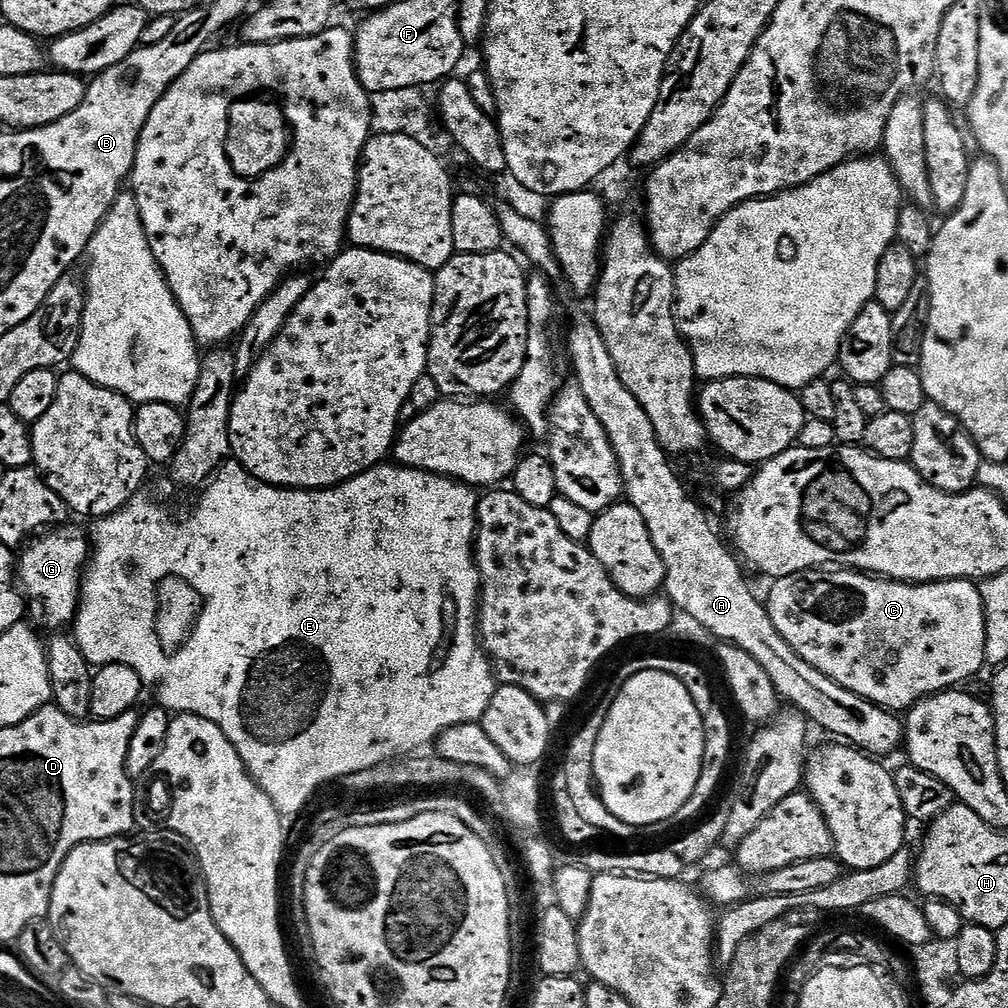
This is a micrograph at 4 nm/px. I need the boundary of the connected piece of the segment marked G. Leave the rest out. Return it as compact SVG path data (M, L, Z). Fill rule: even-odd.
M67 528L37 535L18 556L18 584L30 605L30 616L37 620L37 625L45 624L48 628L68 626L75 621L82 573L90 559L89 541L80 537L78 529Z

